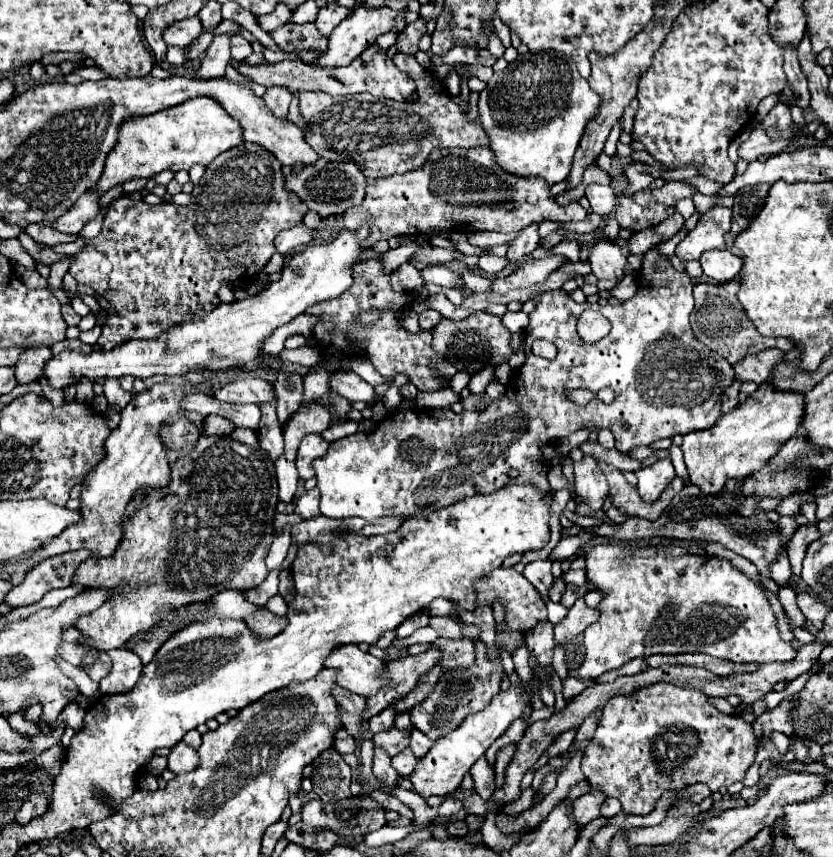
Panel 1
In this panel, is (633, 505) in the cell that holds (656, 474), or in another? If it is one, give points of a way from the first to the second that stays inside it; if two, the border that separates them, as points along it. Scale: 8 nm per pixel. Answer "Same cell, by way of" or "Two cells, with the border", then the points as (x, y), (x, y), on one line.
Two cells, with the border (637, 486), (642, 501), (654, 503), (654, 501), (657, 501), (662, 496), (666, 487), (670, 485), (676, 475)

